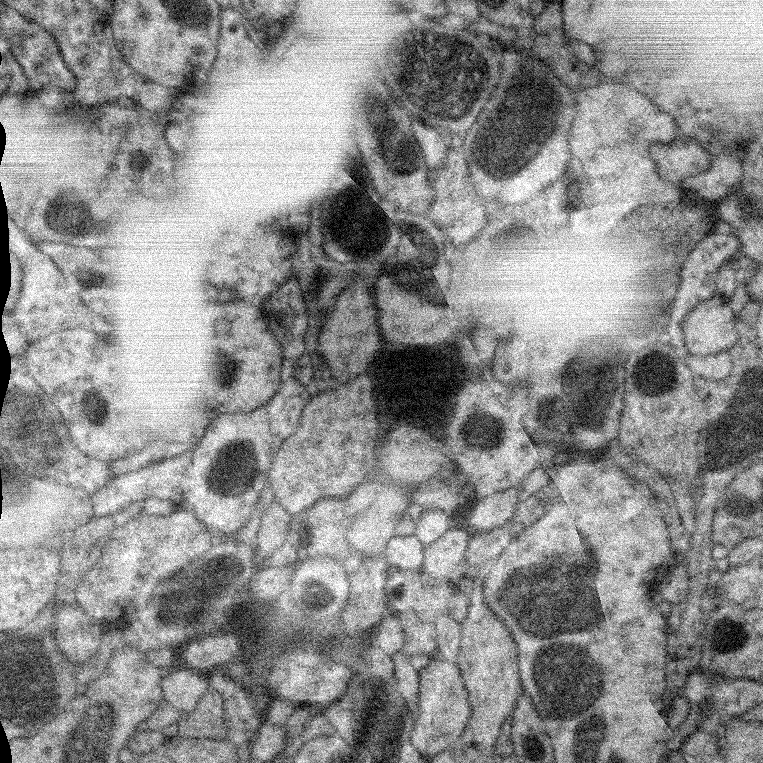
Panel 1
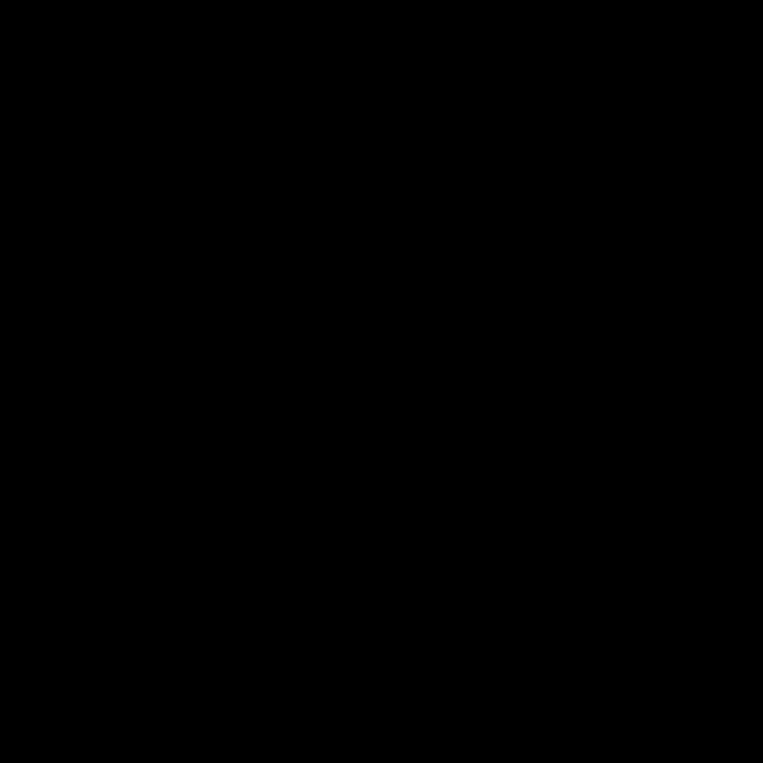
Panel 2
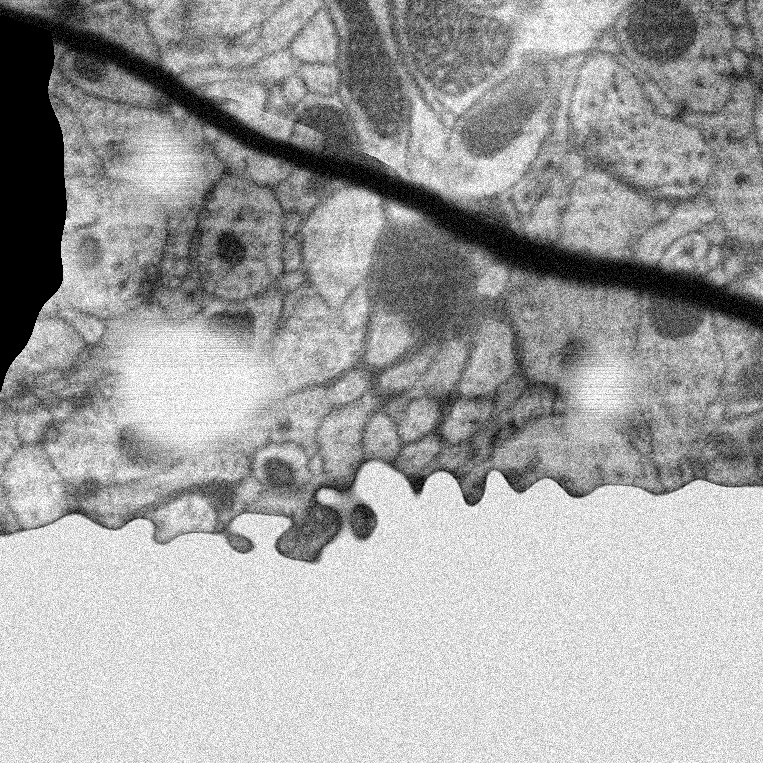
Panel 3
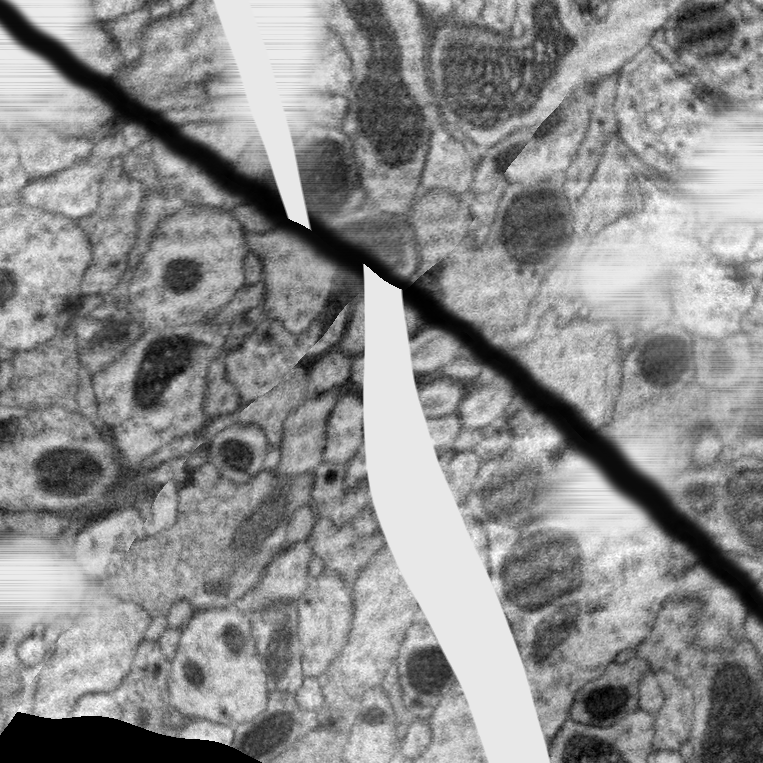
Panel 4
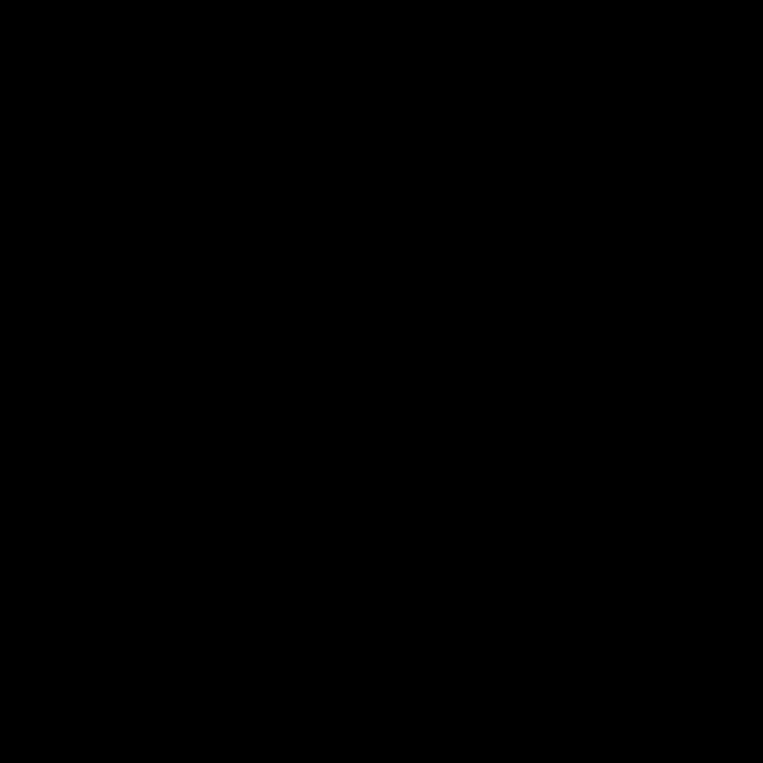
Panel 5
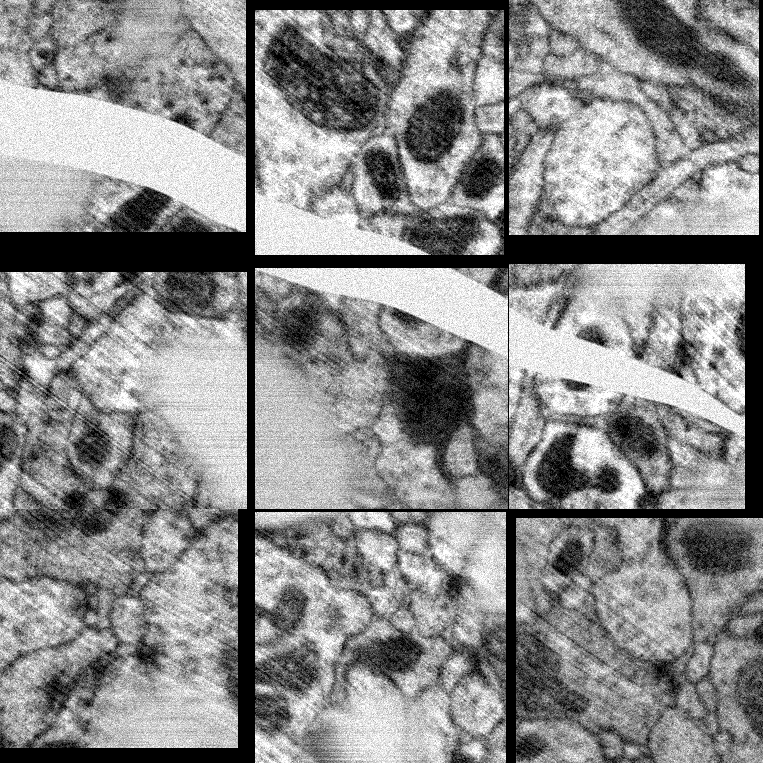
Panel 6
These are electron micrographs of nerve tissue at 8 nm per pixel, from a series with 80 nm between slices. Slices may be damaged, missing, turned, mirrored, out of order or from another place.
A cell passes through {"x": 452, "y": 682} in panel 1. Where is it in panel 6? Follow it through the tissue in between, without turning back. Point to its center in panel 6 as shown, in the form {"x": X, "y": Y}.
{"x": 431, "y": 737}

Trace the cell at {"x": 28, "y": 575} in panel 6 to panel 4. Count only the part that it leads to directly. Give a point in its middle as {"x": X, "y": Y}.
{"x": 748, "y": 506}

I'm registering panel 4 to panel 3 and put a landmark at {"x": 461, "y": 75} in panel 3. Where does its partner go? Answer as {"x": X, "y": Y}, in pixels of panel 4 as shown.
{"x": 488, "y": 104}

